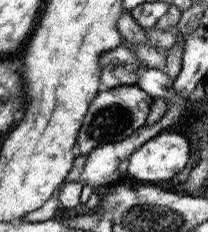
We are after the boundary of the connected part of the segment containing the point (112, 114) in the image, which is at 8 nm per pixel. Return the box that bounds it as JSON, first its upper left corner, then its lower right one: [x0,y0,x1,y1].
[76,85,155,156]

